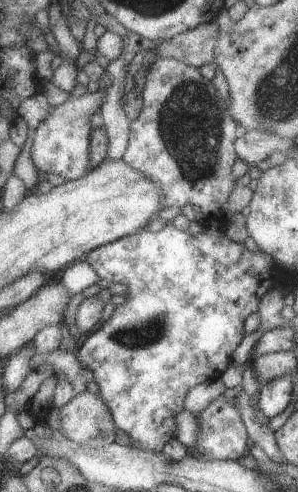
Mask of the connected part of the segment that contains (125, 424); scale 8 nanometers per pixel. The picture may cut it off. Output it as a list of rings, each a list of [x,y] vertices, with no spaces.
[[[206,216],[201,222],[204,227],[202,233],[194,235],[192,231],[182,231],[178,229],[172,221],[159,232],[150,231],[148,229],[141,230],[136,234],[123,237],[121,240],[109,243],[108,245],[98,247],[93,252],[90,252],[85,260],[89,261],[100,274],[101,279],[108,281],[116,281],[116,283],[124,283],[130,288],[127,294],[127,302],[117,306],[117,309],[110,320],[108,320],[98,331],[94,332],[78,349],[80,361],[85,369],[93,370],[94,379],[99,384],[101,395],[109,402],[110,409],[113,410],[115,421],[118,428],[124,430],[133,439],[133,445],[137,448],[150,449],[152,451],[164,451],[164,447],[178,437],[178,423],[176,415],[186,410],[186,395],[194,389],[196,385],[200,385],[205,381],[214,381],[221,378],[223,373],[232,367],[232,355],[234,351],[242,345],[242,341],[246,339],[246,321],[250,315],[259,313],[261,310],[262,300],[274,285],[280,285],[282,281],[282,266],[274,255],[266,253],[260,249],[252,251],[248,249],[248,245],[238,243],[235,239],[229,236],[228,223],[225,220],[226,216],[210,217]]]

